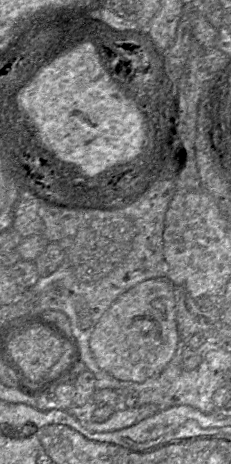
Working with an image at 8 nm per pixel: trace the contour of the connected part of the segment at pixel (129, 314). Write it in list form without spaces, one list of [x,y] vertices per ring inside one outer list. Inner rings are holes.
[[[153,278],[133,286],[111,304],[95,325],[89,347],[100,369],[118,380],[142,383],[165,369],[179,342],[175,286],[166,278]]]

